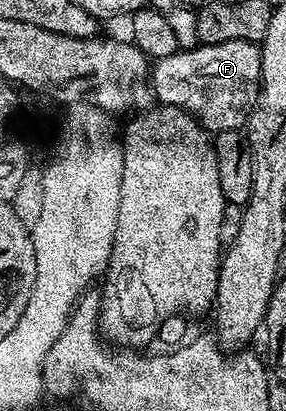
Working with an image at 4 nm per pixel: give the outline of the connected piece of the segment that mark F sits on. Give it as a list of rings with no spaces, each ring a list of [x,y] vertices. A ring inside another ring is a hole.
[[[235,40],[221,44],[200,44],[197,47],[170,54],[170,58],[155,61],[150,68],[150,92],[156,95],[161,105],[180,108],[187,112],[205,132],[219,134],[234,132],[247,125],[256,98],[260,94],[260,44],[251,40]]]

